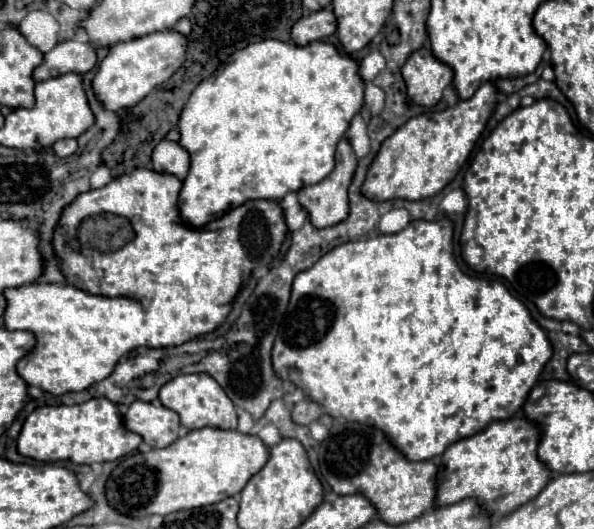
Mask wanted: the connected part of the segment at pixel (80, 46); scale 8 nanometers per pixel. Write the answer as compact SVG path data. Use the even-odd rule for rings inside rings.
M66 40L44 54L44 62L34 70L34 80L40 82L66 72L86 74L96 66L96 60L98 58L90 42Z

